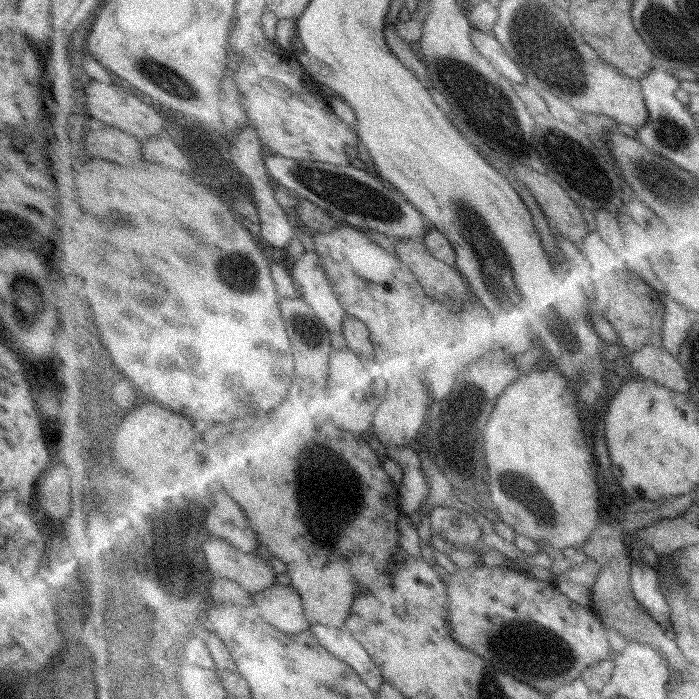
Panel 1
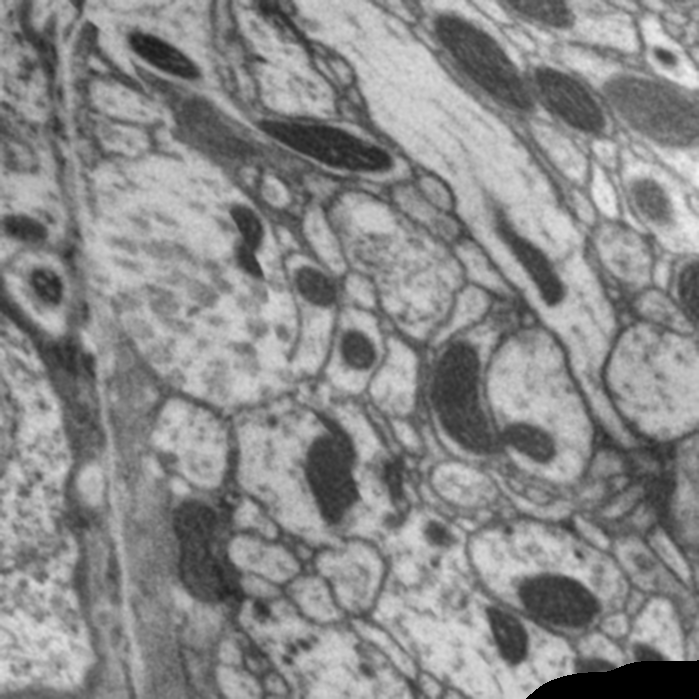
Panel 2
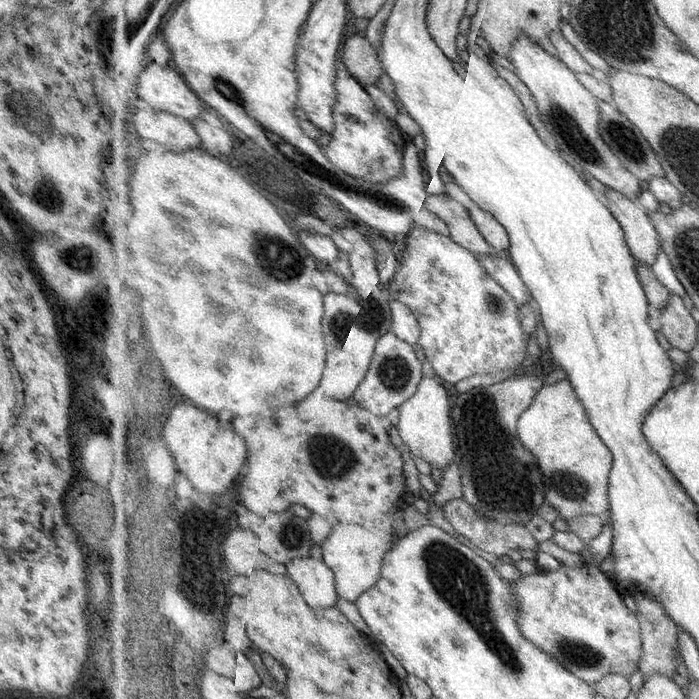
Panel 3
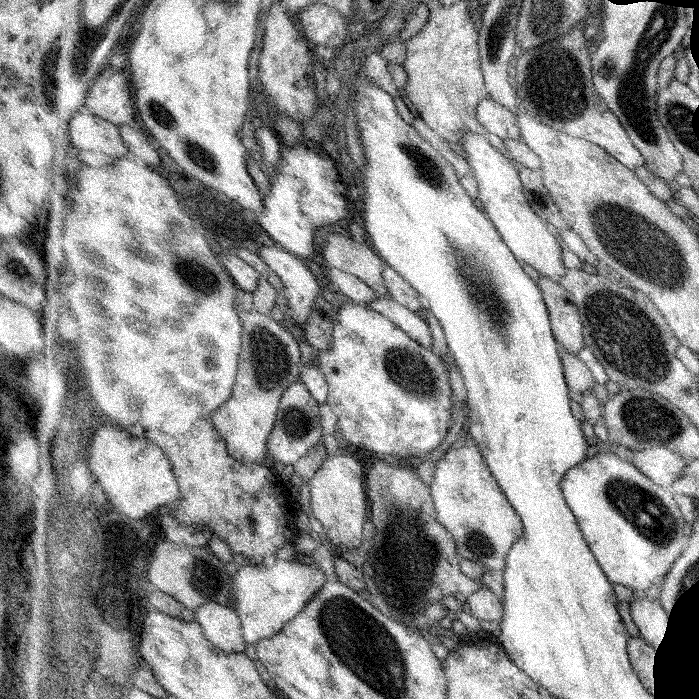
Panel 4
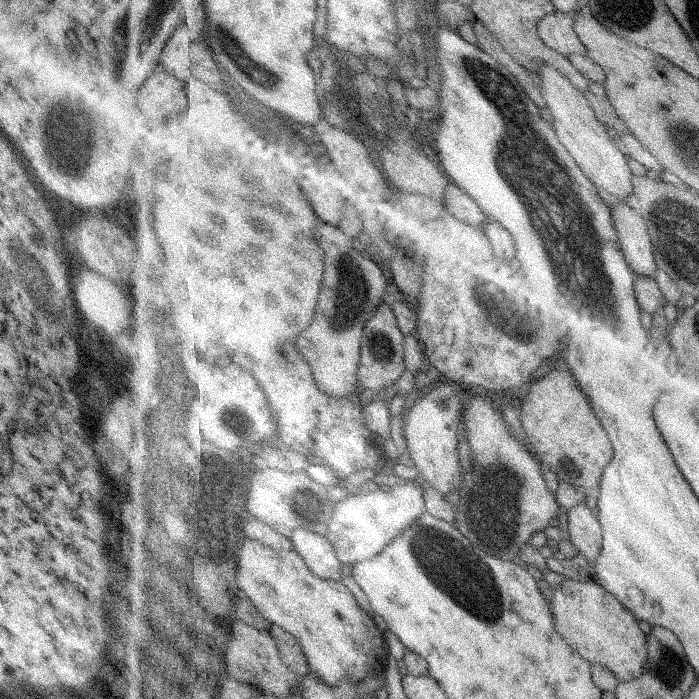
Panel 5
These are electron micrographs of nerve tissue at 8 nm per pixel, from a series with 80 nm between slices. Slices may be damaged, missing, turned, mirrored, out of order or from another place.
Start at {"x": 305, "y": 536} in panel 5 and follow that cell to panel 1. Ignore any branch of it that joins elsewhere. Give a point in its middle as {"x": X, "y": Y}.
{"x": 283, "y": 606}

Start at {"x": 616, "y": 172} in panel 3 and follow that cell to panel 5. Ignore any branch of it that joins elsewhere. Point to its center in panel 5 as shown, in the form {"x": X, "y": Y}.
{"x": 576, "y": 123}

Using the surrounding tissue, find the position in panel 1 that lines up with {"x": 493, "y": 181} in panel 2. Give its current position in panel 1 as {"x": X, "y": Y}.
{"x": 492, "y": 239}

